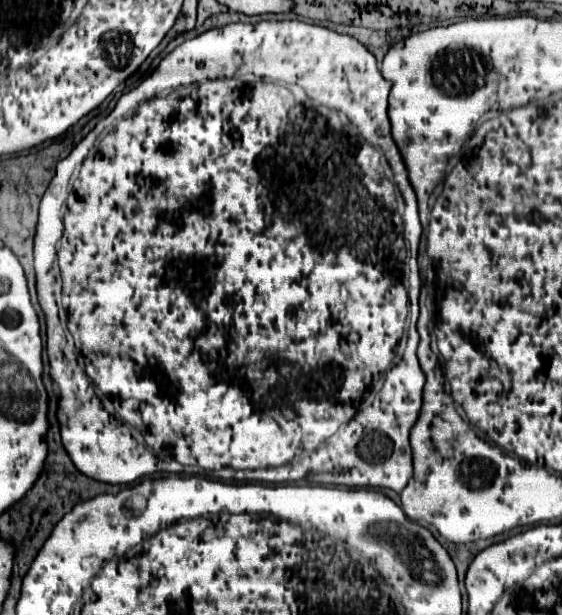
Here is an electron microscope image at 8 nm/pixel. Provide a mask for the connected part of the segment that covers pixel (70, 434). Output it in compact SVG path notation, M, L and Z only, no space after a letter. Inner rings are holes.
M260 21L256 25L250 25L250 23L230 23L226 27L216 27L216 29L210 29L210 31L202 33L202 35L198 35L194 39L188 39L182 45L178 45L172 53L168 53L160 61L160 65L154 69L154 73L150 77L146 77L136 89L124 93L118 99L114 111L108 117L104 117L72 149L72 153L66 159L62 159L58 163L56 177L50 181L39 205L36 235L34 236L34 269L38 301L40 301L40 307L42 307L44 317L46 317L46 335L48 335L46 349L48 349L48 361L50 361L50 377L52 377L54 385L58 387L58 411L56 411L56 417L58 417L58 423L60 423L60 437L62 437L64 449L68 451L72 463L76 463L76 469L80 473L88 475L90 479L112 483L112 485L116 485L116 483L128 485L128 483L134 483L136 479L140 479L144 475L166 471L166 473L182 473L182 475L232 477L232 479L238 479L238 481L260 481L260 483L294 483L294 481L300 481L300 479L308 479L308 481L318 483L318 485L384 487L384 489L392 489L396 493L400 493L406 487L408 479L412 477L412 453L410 453L408 433L410 433L412 425L416 423L416 419L420 415L422 387L424 387L424 373L420 369L416 353L420 340L416 326L420 311L419 295L422 285L417 256L422 227L420 227L416 195L414 195L414 189L412 189L412 185L408 181L406 165L404 165L402 155L400 155L400 151L398 151L398 147L396 147L396 143L394 143L394 139L390 135L390 121L388 121L388 115L386 115L388 93L390 93L390 83L380 75L374 55L368 53L368 49L362 43L358 43L356 39L352 39L348 35L340 35L340 33L330 31L326 27L308 25L308 23L302 23L302 21ZM288 85L302 87L306 95L294 95L288 89ZM318 117L320 119L320 135L330 135L334 139L334 151L326 151L326 145L320 147L320 139L316 139L314 131L310 129L310 127L318 127L318 121L316 121ZM360 135L368 143L378 145L384 151L384 155L388 159L388 165L394 171L394 181L396 181L396 185L398 185L398 189L402 193L404 205L406 205L406 209L404 209L404 225L402 225L402 217L398 213L396 187L394 187L392 179L384 173L384 169L380 165L380 153L372 145L368 145ZM351 137L352 163L348 163L348 159L344 159L344 141L349 141ZM78 165L82 165L80 173L78 173L78 179L74 183L70 183L70 177L72 177L72 173L74 173L74 169ZM406 255L408 255L408 270L407 275L404 276L402 267L404 267ZM61 297L62 307L64 307L64 313L66 313L64 321L60 321L60 311L58 303L56 303L56 298Z

